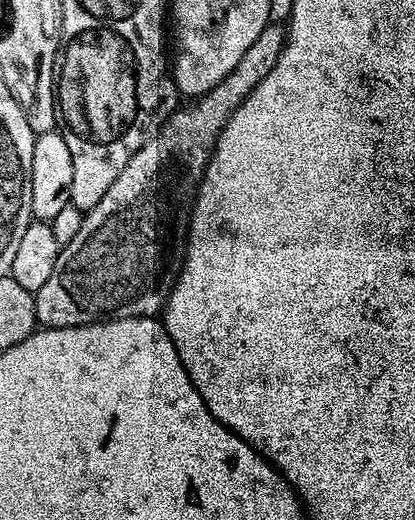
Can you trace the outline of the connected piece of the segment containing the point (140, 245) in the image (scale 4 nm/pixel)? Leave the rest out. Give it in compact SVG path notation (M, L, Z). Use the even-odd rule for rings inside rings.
M269 24L262 28L258 40L254 40L254 44L246 48L242 60L238 60L235 68L197 101L200 102L197 106L177 109L155 135L148 139L146 145L133 152L122 172L118 172L114 184L106 188L106 196L102 196L94 209L83 215L78 232L70 241L63 243L54 264L54 272L50 272L46 284L34 291L36 321L41 327L89 326L92 322L107 322L109 318L143 318L155 315L161 309L162 298L156 295L156 285L160 282L160 269L164 266L164 246L160 242L140 242L136 233L143 226L150 225L155 214L163 212L164 190L171 188L176 170L189 170L195 176L203 175L216 140L228 123L229 116L240 107L244 97L268 75L270 68L278 64L287 45L288 35L284 26Z

